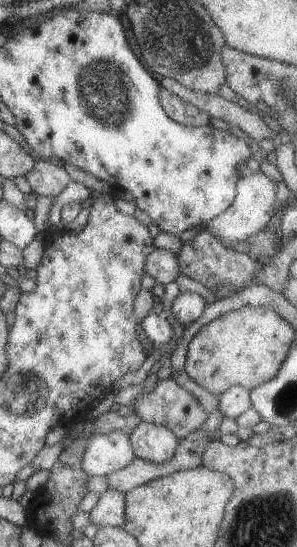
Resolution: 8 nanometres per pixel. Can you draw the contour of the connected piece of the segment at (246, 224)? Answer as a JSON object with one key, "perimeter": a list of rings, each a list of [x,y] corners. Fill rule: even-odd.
{"perimeter":[[[262,171],[248,172],[235,184],[235,195],[232,204],[224,209],[218,216],[206,223],[209,233],[212,233],[222,243],[246,241],[249,236],[264,228],[270,216],[274,215],[274,192],[276,183],[270,180]]]}

